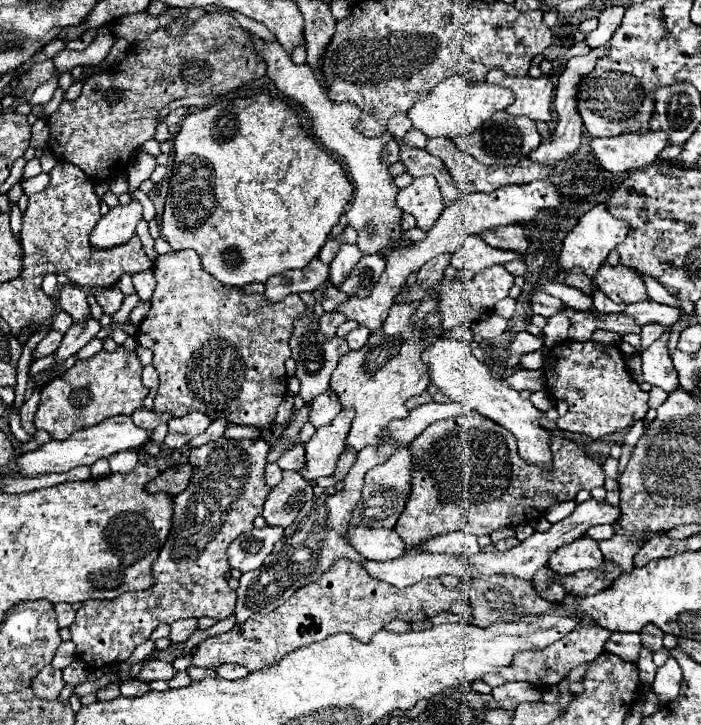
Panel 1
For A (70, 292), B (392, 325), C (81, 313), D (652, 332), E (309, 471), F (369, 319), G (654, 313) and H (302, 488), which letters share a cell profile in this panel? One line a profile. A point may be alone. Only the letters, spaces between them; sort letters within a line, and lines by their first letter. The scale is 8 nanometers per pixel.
A C
B
D
E
F
G
H

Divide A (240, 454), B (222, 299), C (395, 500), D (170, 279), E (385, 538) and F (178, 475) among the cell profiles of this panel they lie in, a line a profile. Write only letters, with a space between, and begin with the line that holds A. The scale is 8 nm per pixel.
A
B D
C
E
F

